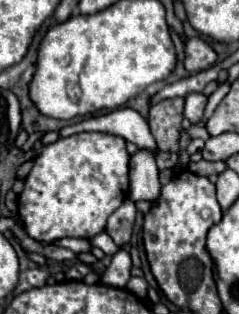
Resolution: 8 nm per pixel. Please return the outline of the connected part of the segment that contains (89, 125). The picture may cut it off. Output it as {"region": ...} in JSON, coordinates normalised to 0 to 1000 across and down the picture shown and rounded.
{"region":[[[544,341],[477,347],[444,366],[368,373],[351,385],[335,385],[326,398],[268,404],[251,417],[251,436],[285,436],[285,430],[335,424],[335,417],[427,417],[427,424],[460,424],[460,430],[502,430],[510,443],[552,449],[586,475],[603,475],[603,468],[653,475],[653,449],[628,424],[628,404],[619,404],[611,379]]]}

